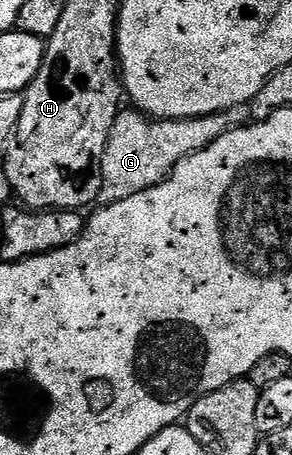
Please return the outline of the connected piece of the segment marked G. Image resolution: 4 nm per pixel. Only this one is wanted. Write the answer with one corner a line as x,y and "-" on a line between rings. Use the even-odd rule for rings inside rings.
236,105
223,110
222,113
182,118
179,121
163,121
147,117
146,114
137,111
129,112
119,112
118,118
112,123
112,131
108,135
108,147
104,151
102,160
102,190
98,196
98,201
102,205
111,205
120,199
128,199
128,195
136,195
148,187
159,185
165,177
170,175
170,172
176,167
176,163
183,161
188,154
208,147
208,143
220,139
220,135
233,129
239,129
240,126
251,120
249,105

